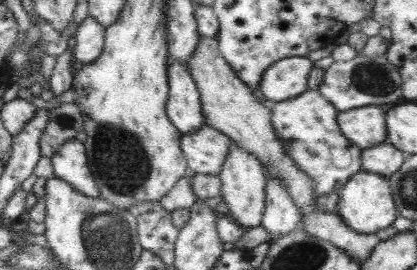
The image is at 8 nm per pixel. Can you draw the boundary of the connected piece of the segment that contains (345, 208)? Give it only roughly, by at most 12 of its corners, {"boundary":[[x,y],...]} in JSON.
{"boundary":[[360,170],[344,183],[337,213],[362,234],[399,215],[389,178]]}

